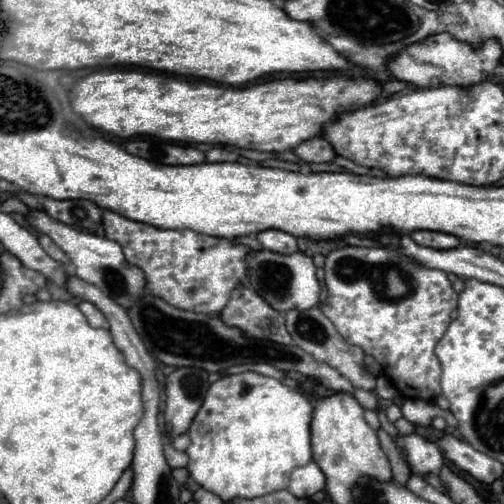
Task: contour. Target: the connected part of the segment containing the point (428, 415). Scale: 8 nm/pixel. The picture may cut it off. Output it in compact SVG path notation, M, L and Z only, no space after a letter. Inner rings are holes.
M406 399L402 405L402 417L408 419L414 425L420 427L430 427L432 419L440 413L434 401L424 401L424 399Z

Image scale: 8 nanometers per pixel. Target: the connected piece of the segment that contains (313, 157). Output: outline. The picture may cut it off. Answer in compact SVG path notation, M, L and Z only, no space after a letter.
M314 137L310 141L304 141L300 147L294 149L294 153L306 161L306 163L328 163L334 161L336 151L324 137Z

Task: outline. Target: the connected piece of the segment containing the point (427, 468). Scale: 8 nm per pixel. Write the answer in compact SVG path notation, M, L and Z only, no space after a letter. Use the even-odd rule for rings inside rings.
M416 433L400 437L398 445L406 451L408 463L410 463L410 471L416 473L416 475L438 473L440 467L444 465L444 457L442 457L440 449L434 443L422 439Z

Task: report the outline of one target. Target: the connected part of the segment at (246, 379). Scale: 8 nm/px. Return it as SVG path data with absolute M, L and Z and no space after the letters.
M252 371L214 381L188 429L190 477L224 503L286 489L292 469L312 461L312 409L312 401L300 391Z

